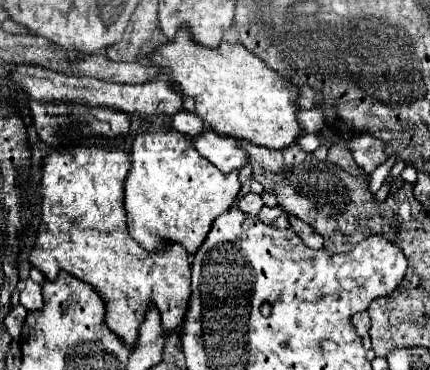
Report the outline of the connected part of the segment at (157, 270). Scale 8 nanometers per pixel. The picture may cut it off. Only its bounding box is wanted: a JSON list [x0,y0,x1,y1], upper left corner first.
[29,142,191,346]

